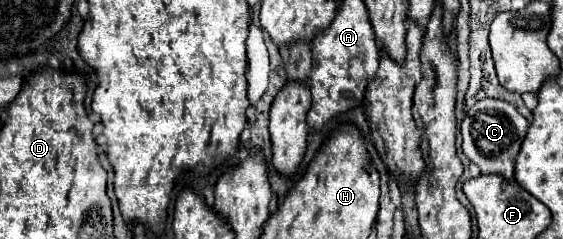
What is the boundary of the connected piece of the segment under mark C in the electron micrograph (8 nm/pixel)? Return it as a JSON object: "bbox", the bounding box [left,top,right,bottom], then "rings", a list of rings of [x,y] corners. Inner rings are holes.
{"bbox":[462,98,530,178],"rings":[[[482,98],[470,108],[462,122],[462,150],[470,158],[470,162],[478,164],[482,174],[496,172],[504,178],[512,178],[514,160],[526,138],[528,126],[530,122],[516,110],[516,106],[498,98]]]}

